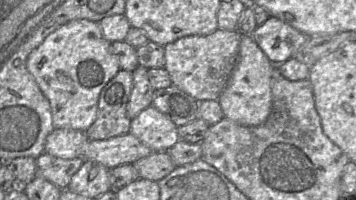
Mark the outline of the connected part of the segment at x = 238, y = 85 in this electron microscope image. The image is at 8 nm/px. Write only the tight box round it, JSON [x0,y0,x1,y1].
[217,35,275,127]

